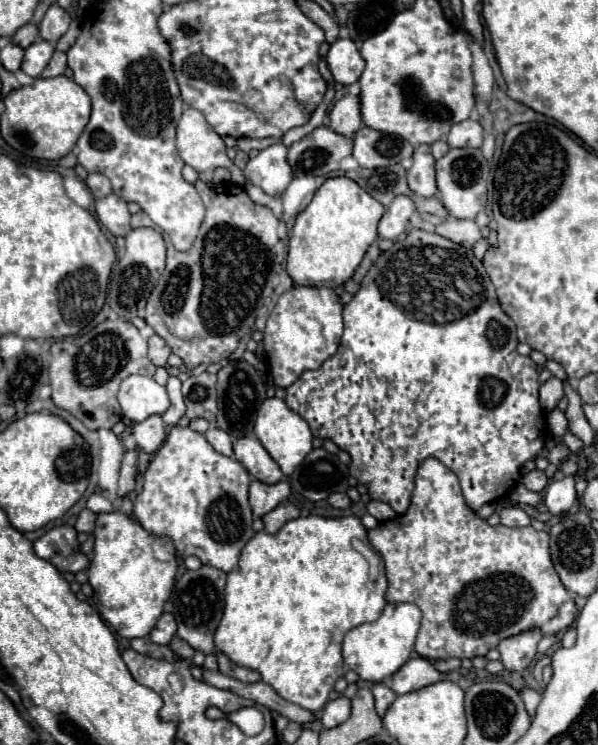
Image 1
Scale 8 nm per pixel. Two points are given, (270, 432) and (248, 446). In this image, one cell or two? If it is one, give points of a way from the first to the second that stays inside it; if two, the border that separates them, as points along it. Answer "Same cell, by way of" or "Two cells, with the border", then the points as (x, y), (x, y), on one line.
Two cells, with the border (254, 436), (265, 447), (273, 461), (279, 465), (285, 479)

